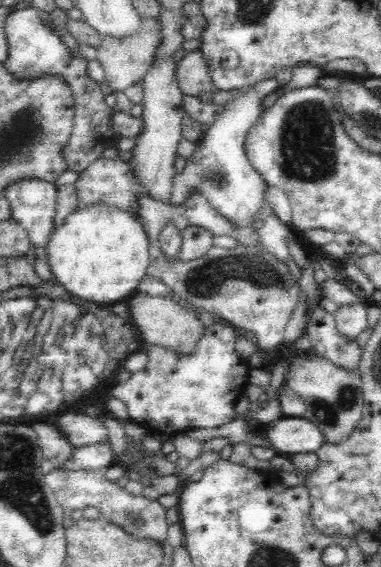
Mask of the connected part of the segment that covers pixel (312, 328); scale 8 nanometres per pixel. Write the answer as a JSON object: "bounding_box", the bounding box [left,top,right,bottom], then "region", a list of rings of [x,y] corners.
{"bounding_box":[305,304,361,371],"region":[[[320,304],[311,310],[305,333],[311,342],[307,353],[313,353],[318,358],[327,358],[338,368],[358,371],[361,347],[355,340],[345,338],[337,330],[334,314],[327,312]]]}

